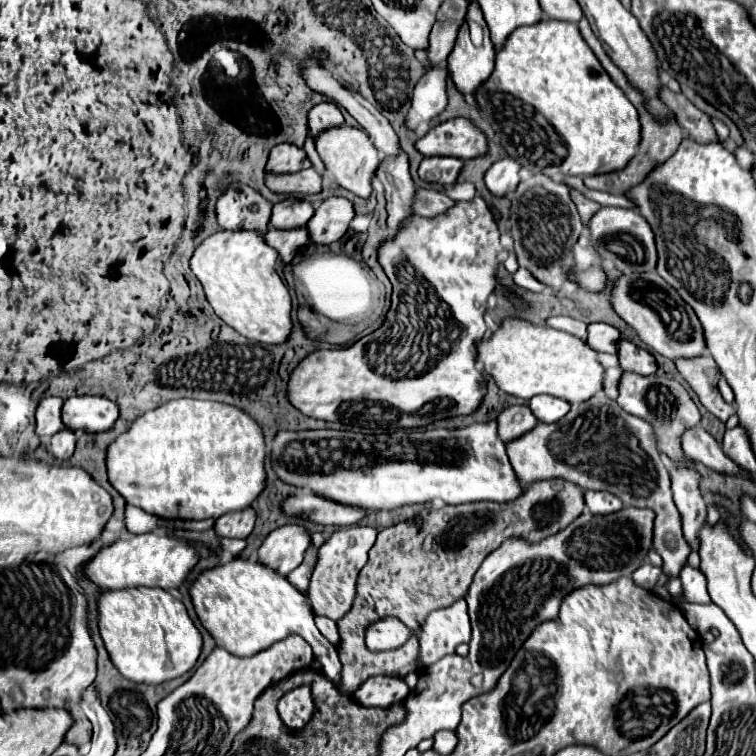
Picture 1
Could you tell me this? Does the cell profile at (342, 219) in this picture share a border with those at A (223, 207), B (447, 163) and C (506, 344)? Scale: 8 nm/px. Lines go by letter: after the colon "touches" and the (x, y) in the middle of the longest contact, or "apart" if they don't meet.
A: apart
B: apart
C: apart

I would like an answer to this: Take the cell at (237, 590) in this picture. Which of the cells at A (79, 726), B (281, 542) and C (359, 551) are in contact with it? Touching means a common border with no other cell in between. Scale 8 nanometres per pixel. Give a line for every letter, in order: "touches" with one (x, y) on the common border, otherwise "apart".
A: apart
B: touches (271, 569)
C: touches (315, 623)

